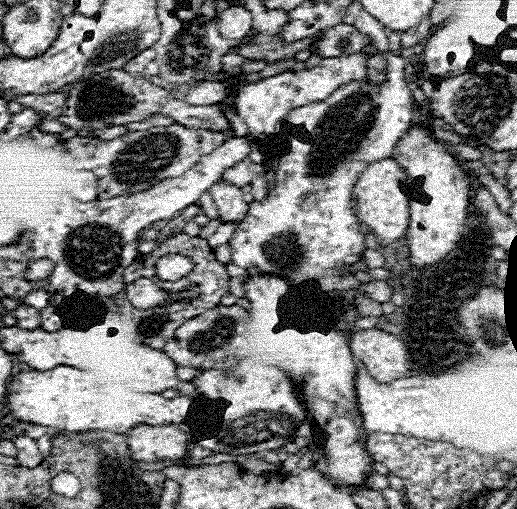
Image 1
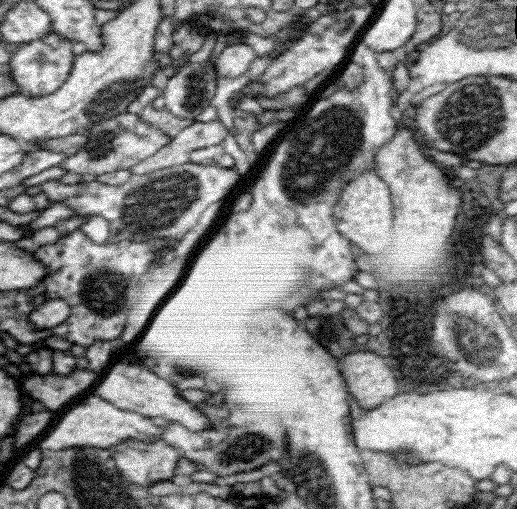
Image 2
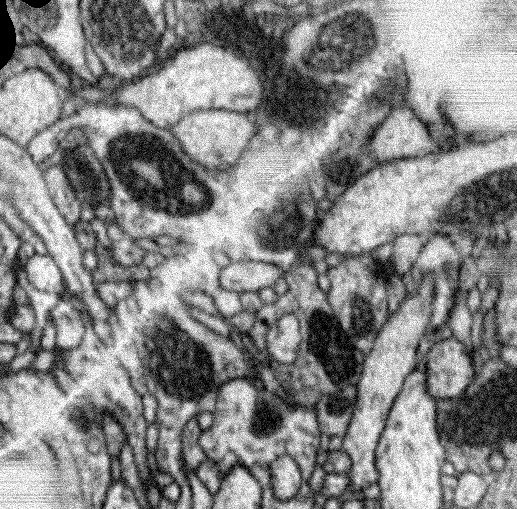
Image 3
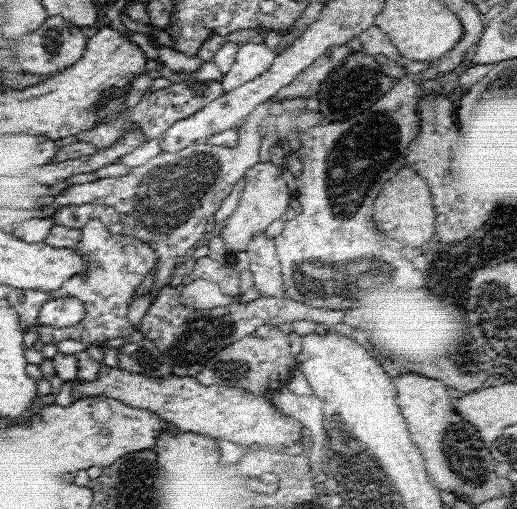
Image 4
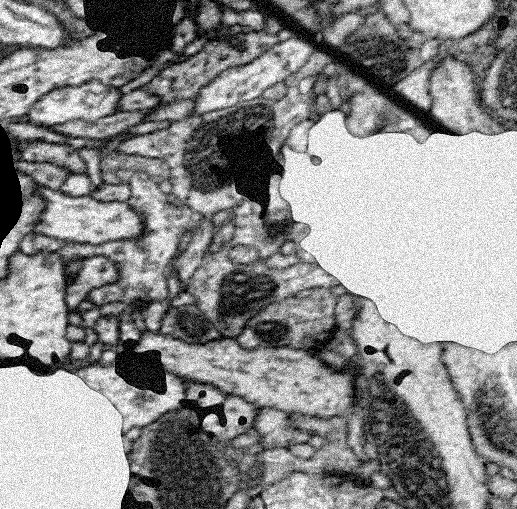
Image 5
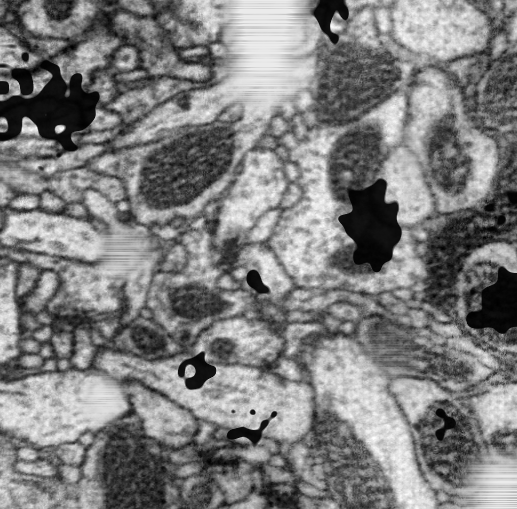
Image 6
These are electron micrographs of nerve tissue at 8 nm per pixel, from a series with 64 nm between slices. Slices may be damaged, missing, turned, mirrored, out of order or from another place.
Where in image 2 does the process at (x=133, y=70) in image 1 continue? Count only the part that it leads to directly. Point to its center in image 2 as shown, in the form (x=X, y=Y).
(x=148, y=95)

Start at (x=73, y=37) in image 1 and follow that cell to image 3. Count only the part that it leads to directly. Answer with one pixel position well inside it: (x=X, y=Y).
(x=29, y=404)

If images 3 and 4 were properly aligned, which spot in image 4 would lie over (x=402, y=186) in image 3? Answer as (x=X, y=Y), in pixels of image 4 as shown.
(x=369, y=396)

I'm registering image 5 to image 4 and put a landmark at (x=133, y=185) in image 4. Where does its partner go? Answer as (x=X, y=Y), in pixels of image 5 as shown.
(x=181, y=139)

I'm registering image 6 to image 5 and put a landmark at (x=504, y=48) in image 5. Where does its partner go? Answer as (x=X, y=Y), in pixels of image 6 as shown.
(x=488, y=67)

